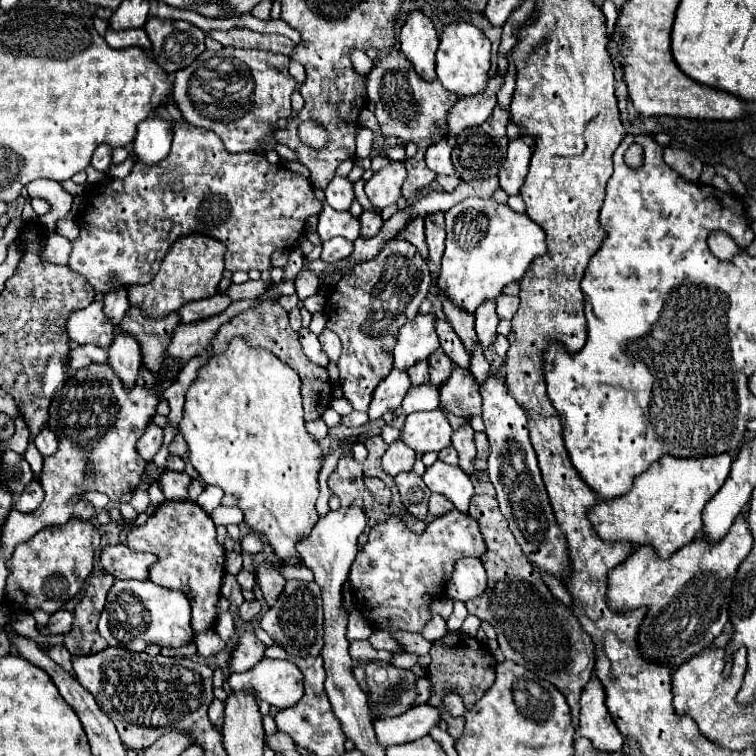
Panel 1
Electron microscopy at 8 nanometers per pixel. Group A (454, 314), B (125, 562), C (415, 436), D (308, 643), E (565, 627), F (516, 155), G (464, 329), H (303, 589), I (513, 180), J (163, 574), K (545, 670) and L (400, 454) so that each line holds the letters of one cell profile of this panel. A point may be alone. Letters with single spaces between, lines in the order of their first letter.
A G
B
C
D H
E K
F I
J
L

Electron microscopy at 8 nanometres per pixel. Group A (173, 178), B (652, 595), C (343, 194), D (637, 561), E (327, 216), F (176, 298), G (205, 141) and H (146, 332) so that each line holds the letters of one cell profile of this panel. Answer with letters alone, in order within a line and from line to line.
A G
B D
C
E
F
H

